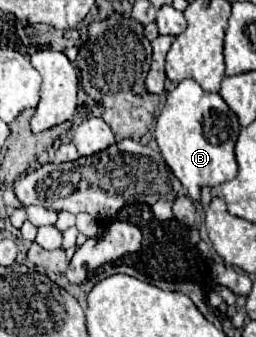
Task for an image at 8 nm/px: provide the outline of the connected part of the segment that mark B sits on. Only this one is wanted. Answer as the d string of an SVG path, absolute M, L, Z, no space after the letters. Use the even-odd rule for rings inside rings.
M182 80L172 92L168 92L166 106L158 114L154 130L162 158L170 166L172 174L182 182L194 204L200 204L200 190L204 186L218 186L238 174L238 164L234 158L238 134L240 124L236 114L228 108L220 94L202 90L196 80Z

